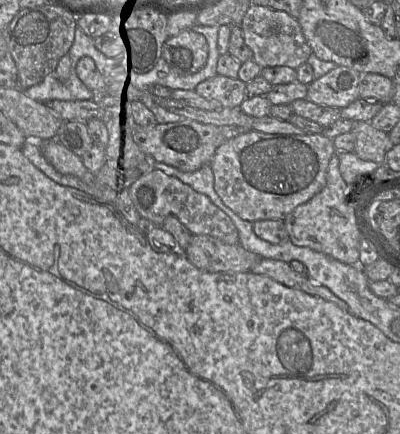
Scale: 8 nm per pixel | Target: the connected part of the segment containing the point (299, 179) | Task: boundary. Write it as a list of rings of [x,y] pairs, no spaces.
[[[250,130],[226,139],[217,148],[210,161],[214,189],[223,203],[244,220],[284,220],[297,206],[309,201],[325,187],[329,161],[336,152],[333,139],[323,134],[269,134]]]

